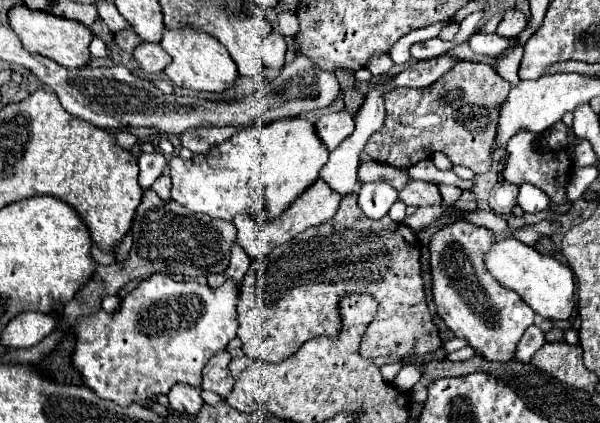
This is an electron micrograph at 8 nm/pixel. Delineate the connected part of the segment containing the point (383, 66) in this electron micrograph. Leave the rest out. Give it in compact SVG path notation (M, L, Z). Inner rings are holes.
M384 52L384 56L372 56L372 60L368 60L368 70L378 76L378 74L388 74L390 68L394 66L394 62L390 60L390 54Z

